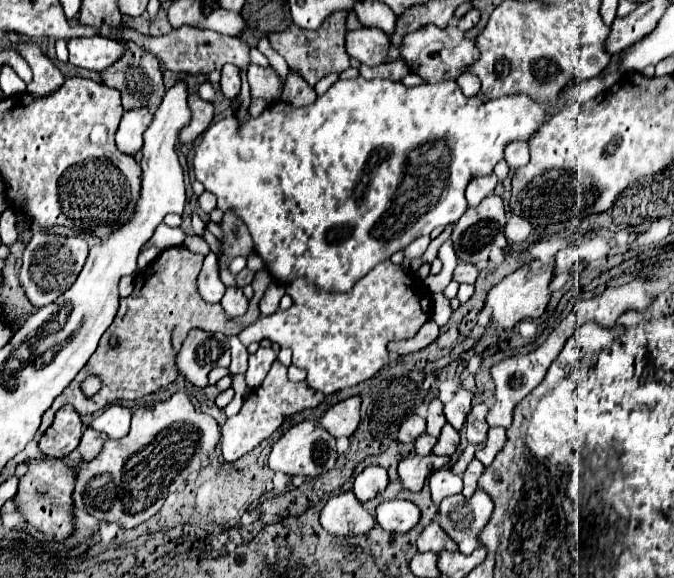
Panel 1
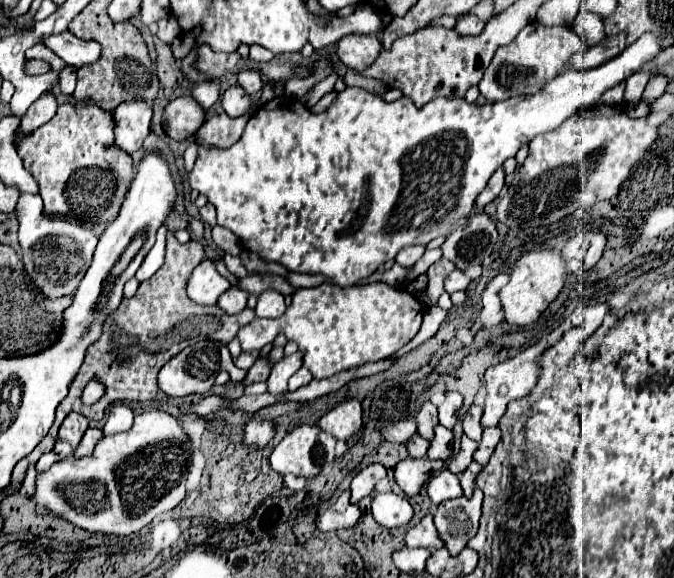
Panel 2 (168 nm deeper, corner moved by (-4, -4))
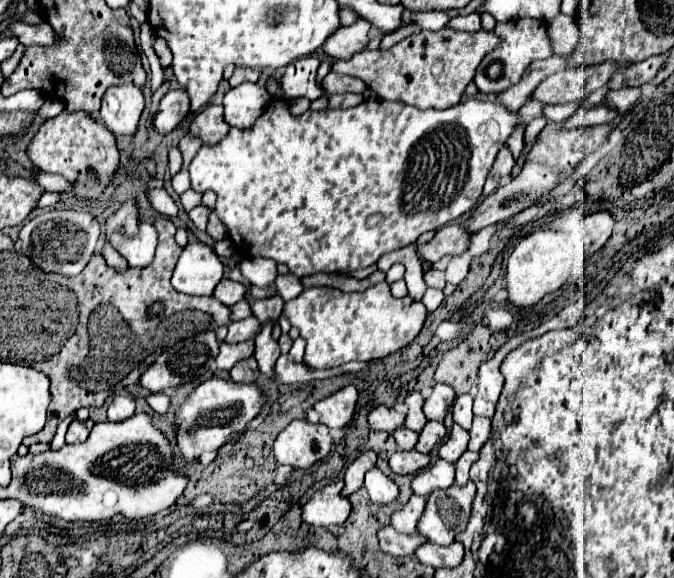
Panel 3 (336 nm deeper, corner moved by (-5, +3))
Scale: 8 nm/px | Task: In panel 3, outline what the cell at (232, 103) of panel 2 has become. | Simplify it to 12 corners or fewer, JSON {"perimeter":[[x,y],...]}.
{"perimeter":[[244,82],[224,96],[230,126],[250,128],[272,96]]}

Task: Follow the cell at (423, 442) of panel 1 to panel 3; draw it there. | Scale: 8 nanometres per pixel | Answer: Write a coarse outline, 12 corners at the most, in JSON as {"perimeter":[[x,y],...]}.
{"perimeter":[[408,428],[394,432],[400,450],[414,450],[418,434]]}

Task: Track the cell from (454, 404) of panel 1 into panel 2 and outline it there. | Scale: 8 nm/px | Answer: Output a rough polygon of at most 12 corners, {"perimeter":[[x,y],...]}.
{"perimeter":[[447,393],[439,409],[439,423],[453,429],[463,405],[461,393]]}

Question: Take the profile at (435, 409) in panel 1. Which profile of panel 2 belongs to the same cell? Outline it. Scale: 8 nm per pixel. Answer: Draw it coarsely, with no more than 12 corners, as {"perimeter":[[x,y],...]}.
{"perimeter":[[427,401],[417,413],[417,433],[433,437],[437,407]]}

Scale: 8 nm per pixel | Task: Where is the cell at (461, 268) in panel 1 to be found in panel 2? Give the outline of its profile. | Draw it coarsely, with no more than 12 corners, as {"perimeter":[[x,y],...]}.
{"perimeter":[[455,269],[445,279],[447,293],[465,291],[469,279]]}

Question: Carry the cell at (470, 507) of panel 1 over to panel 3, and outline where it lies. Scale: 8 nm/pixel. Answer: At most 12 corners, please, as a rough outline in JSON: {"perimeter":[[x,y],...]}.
{"perimeter":[[476,484],[434,490],[418,532],[450,546],[468,526]]}

